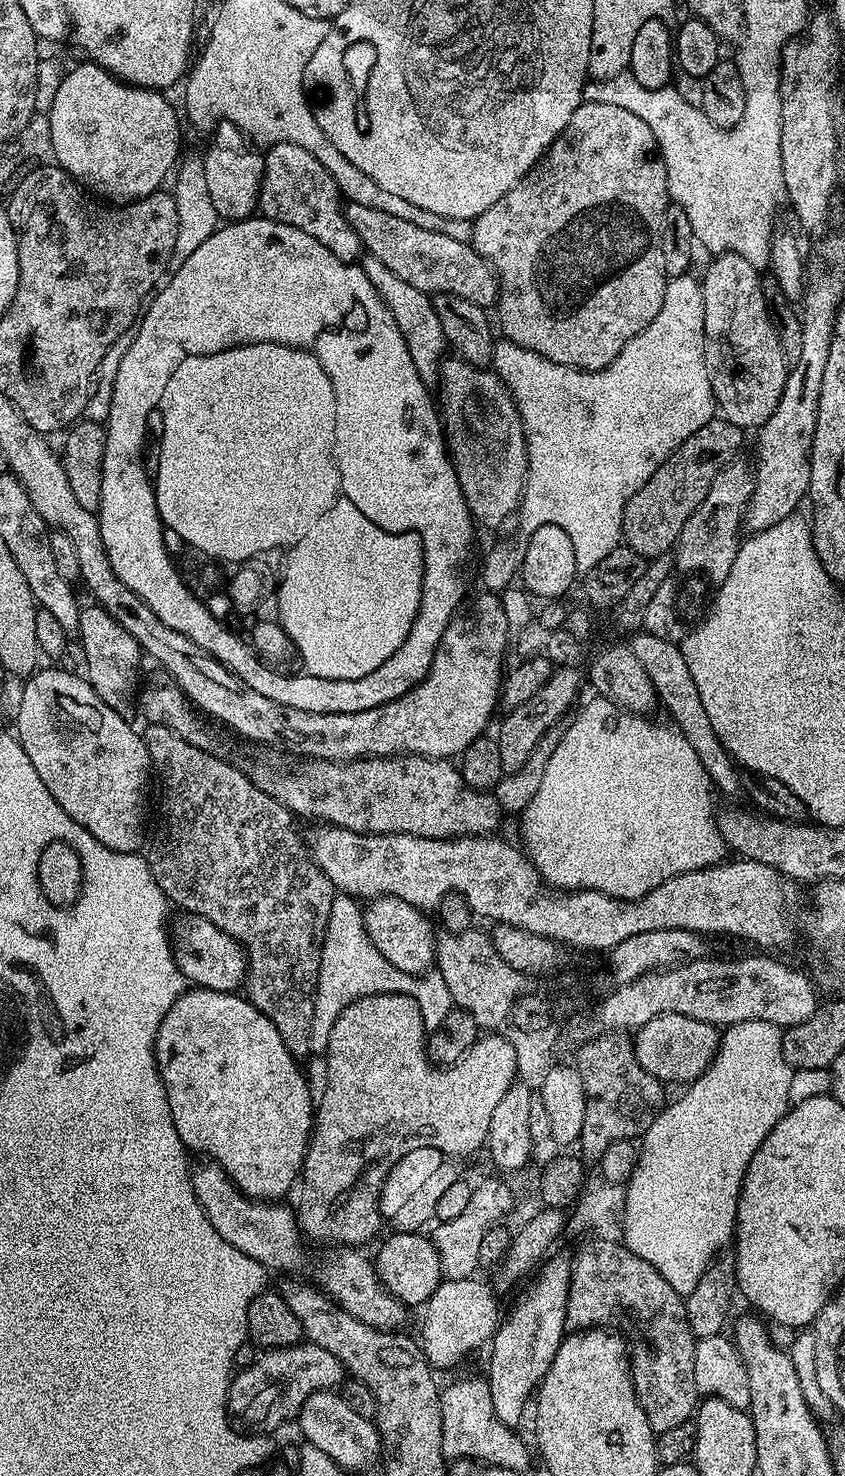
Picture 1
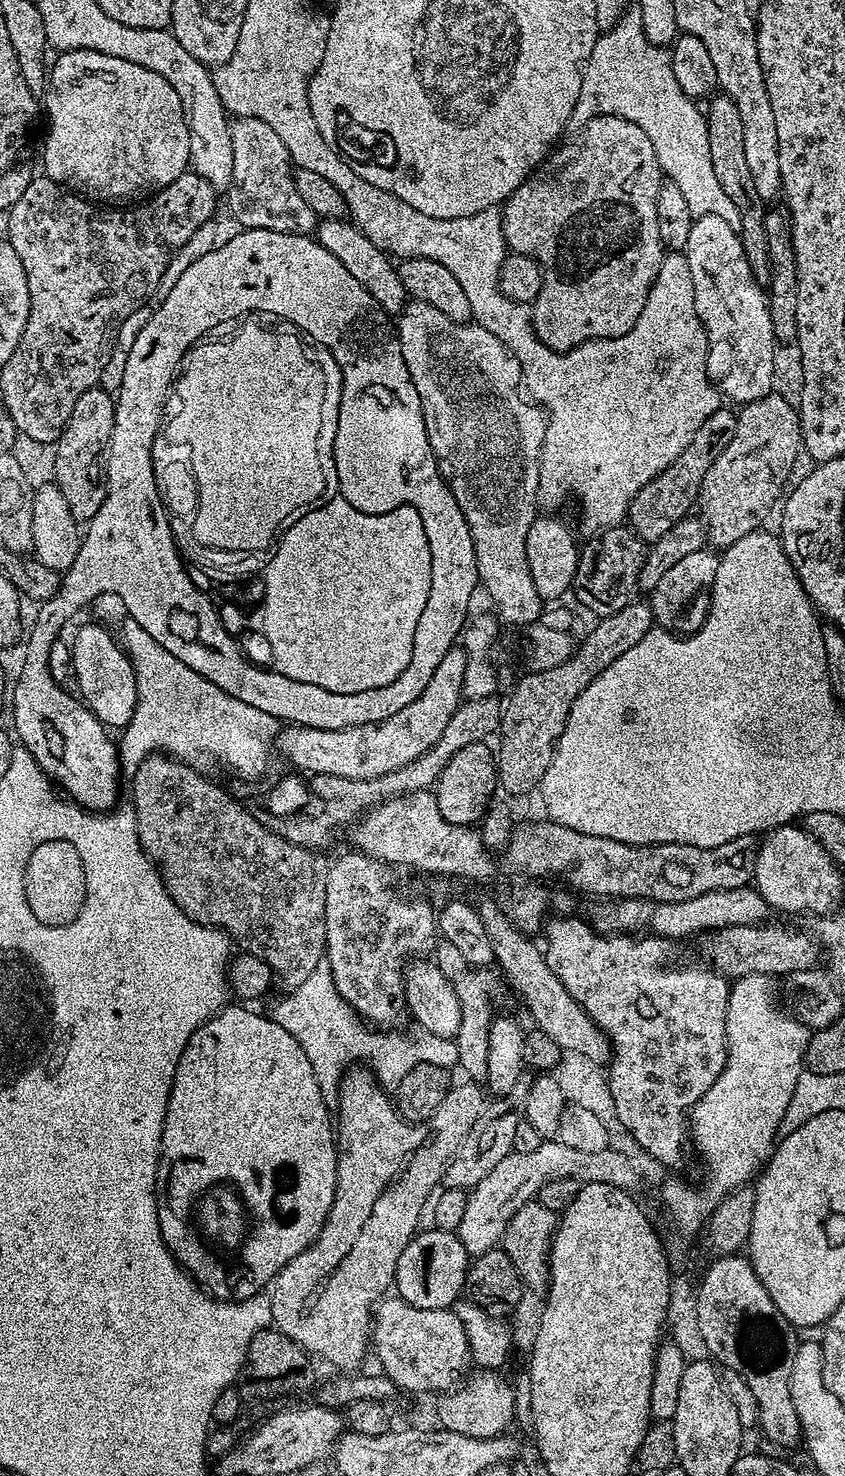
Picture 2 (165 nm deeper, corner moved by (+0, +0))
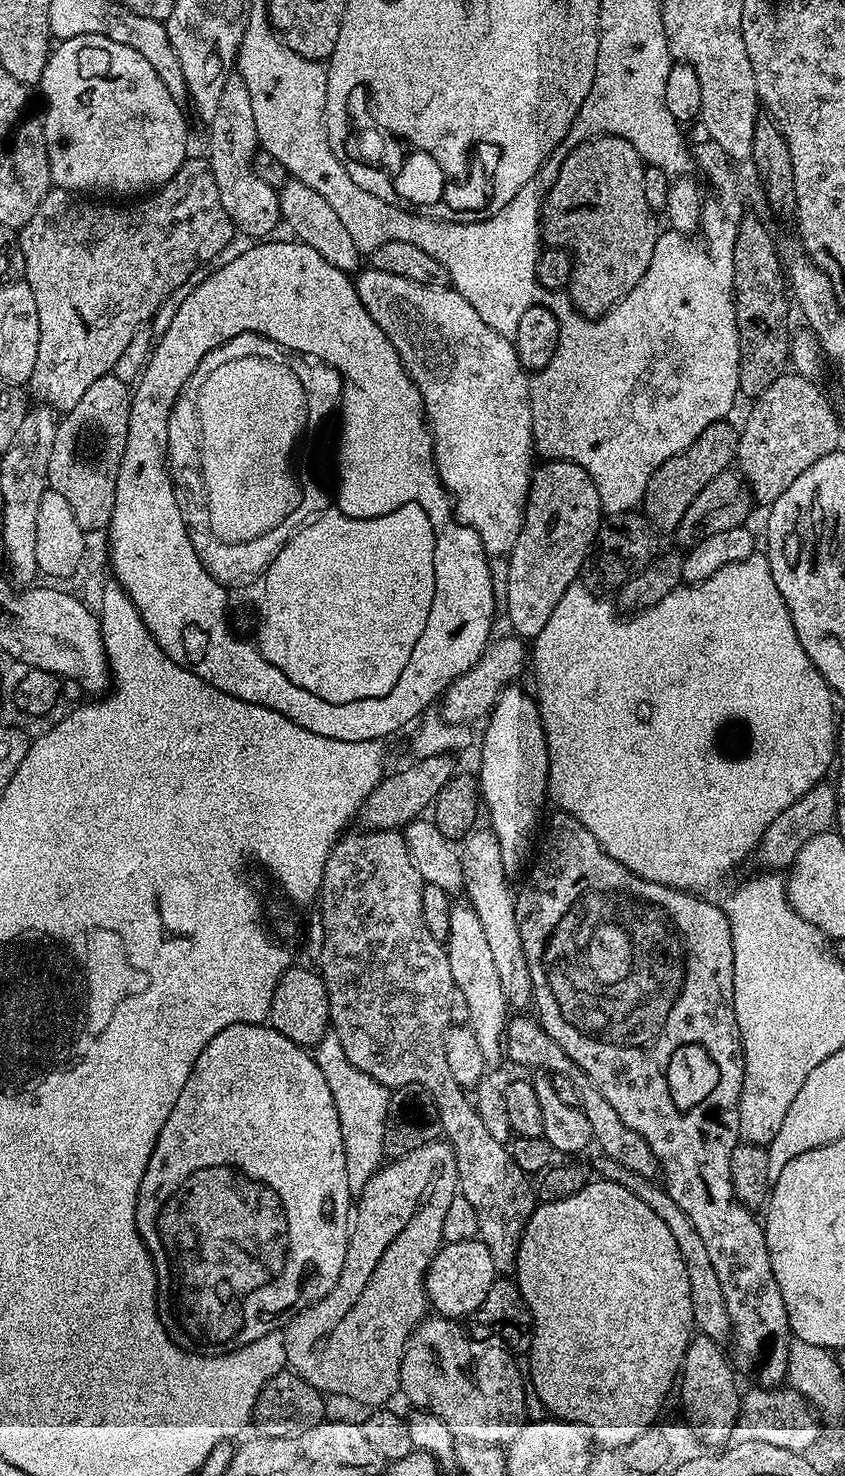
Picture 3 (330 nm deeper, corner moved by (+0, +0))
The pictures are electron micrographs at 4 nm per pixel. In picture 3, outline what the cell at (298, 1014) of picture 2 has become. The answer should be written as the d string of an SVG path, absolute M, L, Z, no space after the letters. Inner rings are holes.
M328 1030L314 1046L314 1055L318 1070L322 1070L322 1078L326 1078L326 1086L330 1086L330 1095L334 1098L334 1110L338 1110L338 1122L342 1126L342 1146L346 1150L346 1178L348 1189L354 1194L359 1194L366 1186L366 1182L373 1173L379 1169L386 1160L384 1155L384 1127L386 1126L386 1114L388 1113L388 1101L390 1089L385 1084L378 1083L370 1074L358 1070L346 1058L342 1050L342 1042L338 1042L335 1032Z

